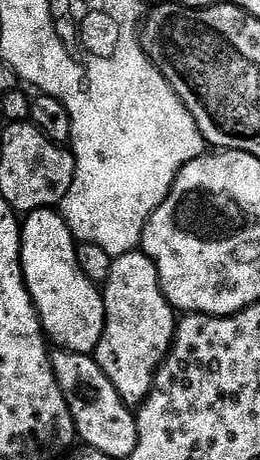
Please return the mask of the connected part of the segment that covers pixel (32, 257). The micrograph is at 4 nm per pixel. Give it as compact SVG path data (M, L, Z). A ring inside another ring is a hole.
M54 208L35 209L22 218L19 234L19 264L23 267L23 281L27 285L35 310L39 312L39 322L43 324L44 334L54 344L56 341L59 344L56 346L60 350L91 355L94 354L103 334L105 307L100 286L88 279L85 271L81 271L81 267L77 263L76 244L76 238L72 237L71 228L67 226L62 212L56 211Z

